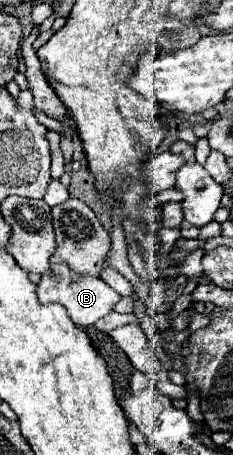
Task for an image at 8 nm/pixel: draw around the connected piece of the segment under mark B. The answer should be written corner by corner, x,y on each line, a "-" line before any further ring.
56,263
56,265
52,265
52,269
48,273
42,275
42,279
38,283
38,299
40,299
40,303
64,305
68,311
68,317
78,327
88,327
88,325
94,325
100,317
108,315
114,309
114,305
120,301
120,295
112,287
108,287
102,279
76,273
66,263

